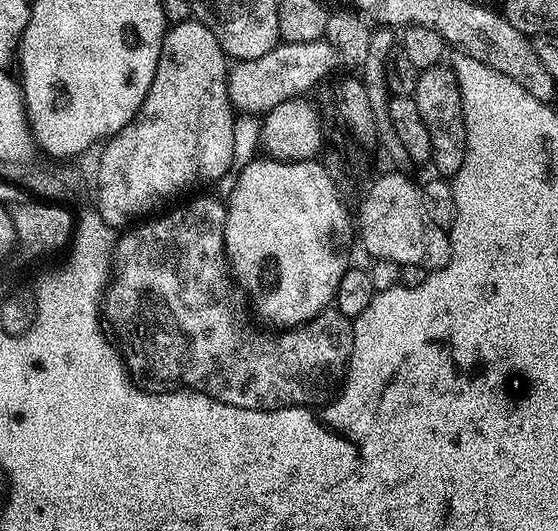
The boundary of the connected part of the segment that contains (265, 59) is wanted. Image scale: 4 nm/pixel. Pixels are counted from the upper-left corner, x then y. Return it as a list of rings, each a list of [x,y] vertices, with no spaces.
[[[327,39],[308,41],[305,44],[289,44],[281,42],[270,50],[270,54],[262,54],[262,58],[253,60],[237,60],[228,69],[228,98],[232,102],[233,109],[244,114],[263,114],[269,112],[274,106],[286,102],[295,96],[311,93],[311,88],[319,82],[323,76],[328,75],[339,66],[342,61],[342,53]]]

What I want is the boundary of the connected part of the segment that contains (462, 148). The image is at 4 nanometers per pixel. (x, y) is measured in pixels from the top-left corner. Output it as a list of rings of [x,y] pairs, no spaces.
[[[437,66],[420,72],[416,83],[414,97],[418,106],[418,114],[422,114],[422,122],[426,122],[426,130],[430,130],[430,146],[432,147],[431,163],[441,177],[451,178],[462,166],[466,154],[466,134],[468,128],[464,124],[462,98],[456,72],[450,66]]]

